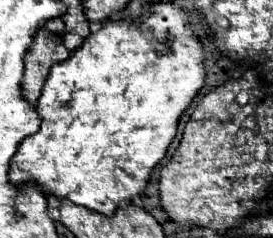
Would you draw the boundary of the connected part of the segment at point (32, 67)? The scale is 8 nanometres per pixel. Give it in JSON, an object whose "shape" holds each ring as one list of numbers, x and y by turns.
{"shape":[[45,27,39,29,33,39,33,47,29,47,29,53,25,55,25,77,21,81,21,91,29,97,31,105,37,105,49,69,67,59,69,51,63,47,59,37,51,35]]}

